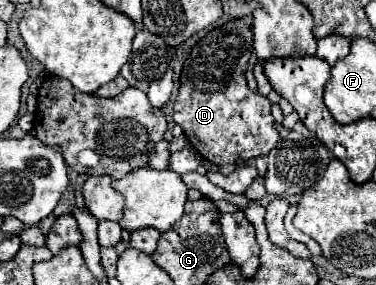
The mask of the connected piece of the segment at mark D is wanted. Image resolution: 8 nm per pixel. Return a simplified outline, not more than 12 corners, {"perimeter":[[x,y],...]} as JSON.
{"perimeter":[[234,18],[190,52],[174,122],[214,164],[280,140],[248,90],[252,28]]}

